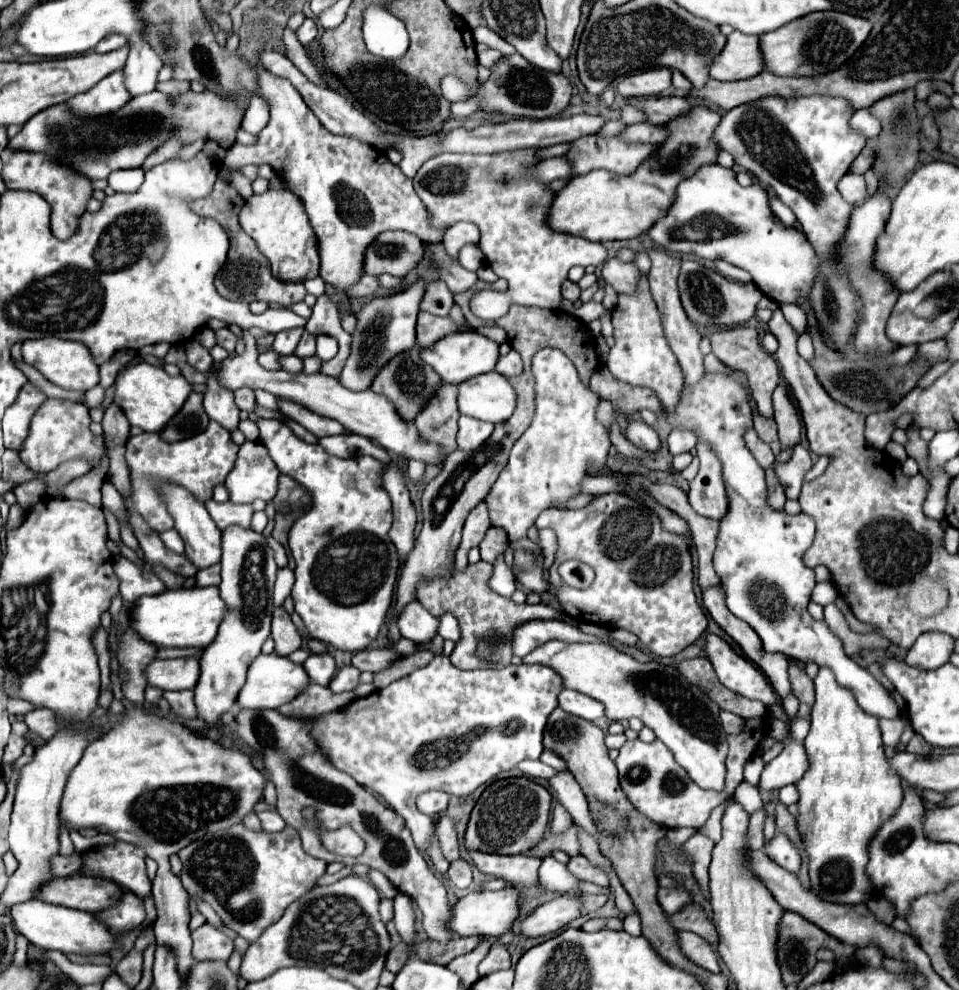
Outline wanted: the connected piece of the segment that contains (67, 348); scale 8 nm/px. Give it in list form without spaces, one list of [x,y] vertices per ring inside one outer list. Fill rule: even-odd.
[[[56,336],[26,340],[22,344],[22,358],[24,358],[26,364],[32,364],[36,370],[40,370],[46,380],[50,380],[52,384],[56,384],[64,390],[86,392],[86,390],[98,386],[98,382],[100,382],[98,364],[94,364],[90,350],[86,346],[82,346],[82,342],[62,340],[62,338],[56,338]]]

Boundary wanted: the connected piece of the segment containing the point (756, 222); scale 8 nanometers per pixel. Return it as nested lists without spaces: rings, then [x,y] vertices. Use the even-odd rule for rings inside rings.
[[[710,164],[710,166],[700,166],[690,178],[684,178],[678,184],[674,202],[670,204],[670,210],[664,214],[664,218],[660,218],[648,232],[650,240],[658,246],[662,246],[668,252],[674,254],[692,254],[698,258],[706,258],[706,260],[726,260],[746,272],[750,272],[752,282],[774,302],[782,304],[782,302],[790,302],[796,304],[798,296],[810,294],[810,286],[812,280],[818,274],[818,256],[812,250],[810,242],[806,240],[806,236],[798,230],[798,228],[786,228],[770,210],[768,204],[768,196],[766,192],[760,188],[758,182],[750,184],[750,186],[740,186],[736,180],[736,172],[730,168],[724,168],[720,164]],[[684,226],[690,228],[698,228],[706,226],[704,232],[704,240],[688,240],[688,238],[680,238],[680,232],[684,230]]]

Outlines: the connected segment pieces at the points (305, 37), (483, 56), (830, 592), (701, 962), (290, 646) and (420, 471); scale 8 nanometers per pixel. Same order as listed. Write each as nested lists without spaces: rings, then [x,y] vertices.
[[[306,18],[304,24],[296,30],[296,38],[298,38],[298,42],[300,42],[302,46],[310,44],[312,40],[316,40],[316,34],[318,34],[318,26],[316,26],[316,22],[310,20],[310,18]]]
[[[488,49],[482,53],[477,55],[477,60],[480,64],[482,64],[486,68],[490,68],[494,65],[497,60],[502,58],[502,53],[500,51],[494,49]]]
[[[820,582],[820,584],[816,584],[816,588],[812,592],[812,600],[818,602],[820,606],[832,604],[836,600],[836,596],[838,596],[838,592],[834,590],[832,582]]]
[[[678,932],[680,938],[680,948],[682,952],[698,966],[710,970],[710,972],[720,972],[720,962],[718,962],[718,954],[712,950],[712,946],[700,938],[694,932]]]
[[[280,606],[272,614],[272,638],[276,642],[276,654],[288,656],[290,652],[298,650],[302,646],[302,638],[292,624],[290,614]]]
[[[410,460],[408,462],[408,476],[410,476],[410,480],[422,482],[424,474],[426,474],[426,464],[424,462],[418,462],[418,460]]]

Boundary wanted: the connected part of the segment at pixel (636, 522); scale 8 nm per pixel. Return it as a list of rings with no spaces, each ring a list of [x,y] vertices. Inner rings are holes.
[[[602,494],[594,496],[592,502],[580,510],[544,510],[536,520],[536,528],[552,528],[558,534],[558,552],[550,566],[550,584],[558,590],[556,598],[564,612],[576,622],[630,630],[654,656],[676,656],[706,632],[708,620],[692,590],[690,550],[680,536],[662,530],[658,516],[646,506],[622,494]],[[570,558],[586,562],[596,570],[596,578],[589,588],[574,590],[564,586],[558,576],[558,564]]]

